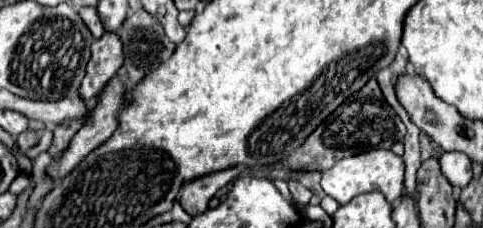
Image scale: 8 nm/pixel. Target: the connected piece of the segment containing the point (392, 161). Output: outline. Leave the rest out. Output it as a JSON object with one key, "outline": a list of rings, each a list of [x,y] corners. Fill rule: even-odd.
{"outline":[[[384,149],[366,151],[354,157],[346,157],[338,161],[332,169],[324,171],[320,185],[326,191],[326,195],[336,199],[340,205],[348,203],[352,197],[360,193],[370,193],[370,191],[380,191],[386,197],[386,201],[392,203],[394,199],[400,199],[404,193],[404,161],[392,151]]]}

